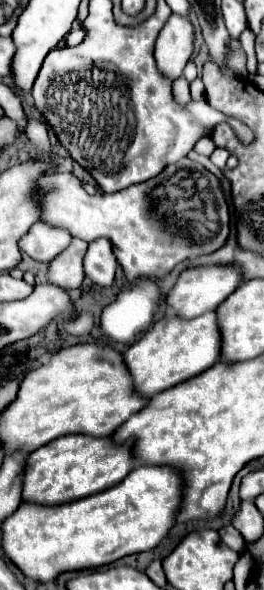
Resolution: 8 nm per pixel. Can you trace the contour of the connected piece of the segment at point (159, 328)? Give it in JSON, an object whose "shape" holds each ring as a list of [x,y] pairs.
{"shape":[[[208,312],[192,320],[182,320],[178,316],[160,318],[150,330],[142,334],[126,352],[124,362],[132,374],[132,388],[142,398],[152,398],[154,394],[172,388],[188,378],[194,378],[214,366],[220,356],[220,330],[216,324],[216,314]]]}

